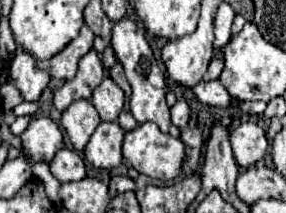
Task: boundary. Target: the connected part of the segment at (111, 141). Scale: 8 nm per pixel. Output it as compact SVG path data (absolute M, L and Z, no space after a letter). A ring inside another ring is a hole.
M101 123L101 125L95 129L95 133L91 135L91 139L89 139L89 143L87 143L85 151L83 151L85 159L87 159L95 169L115 169L115 167L119 167L119 165L123 163L123 151L121 151L121 147L123 147L123 137L125 137L125 131L123 131L117 123Z

